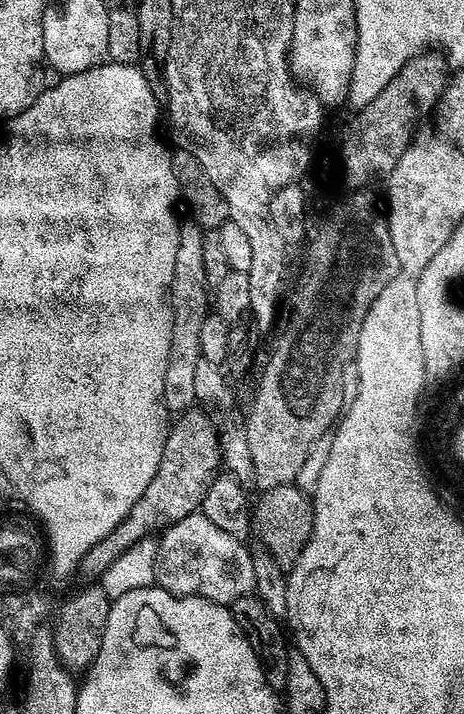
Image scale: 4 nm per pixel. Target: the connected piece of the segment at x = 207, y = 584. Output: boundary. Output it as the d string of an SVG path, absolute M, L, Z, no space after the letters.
M203 511L192 512L159 533L154 561L156 584L167 592L174 593L175 596L201 596L203 600L225 606L232 606L235 600L240 600L243 596L251 597L255 589L253 549L240 543L244 543L241 537L218 530L218 526L214 526L214 522L210 522L210 518L206 518Z

